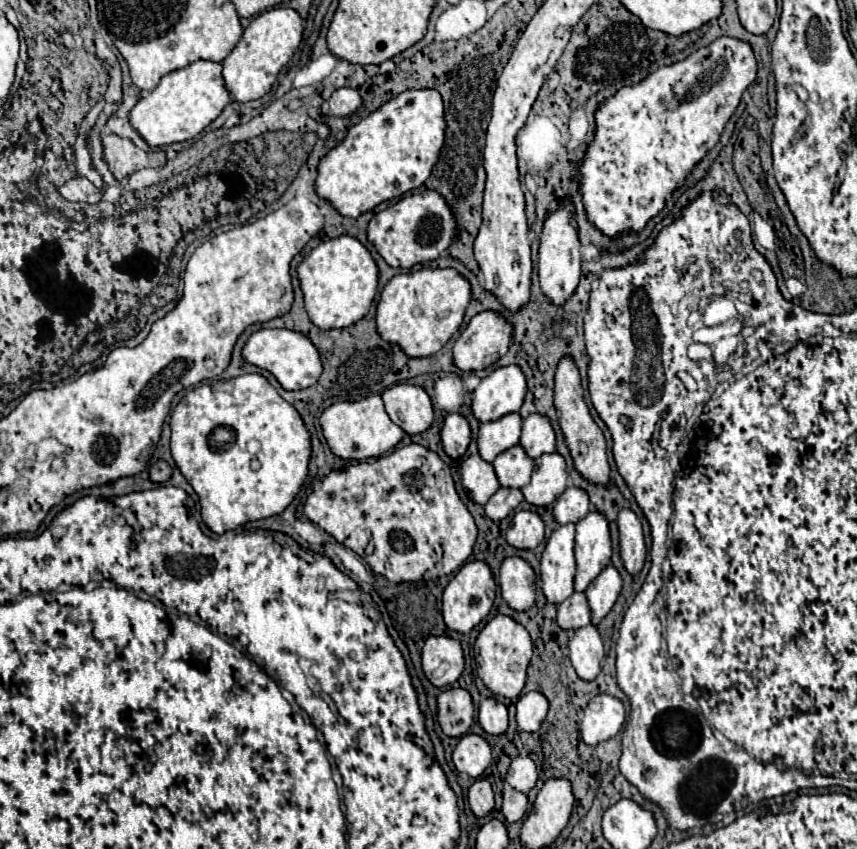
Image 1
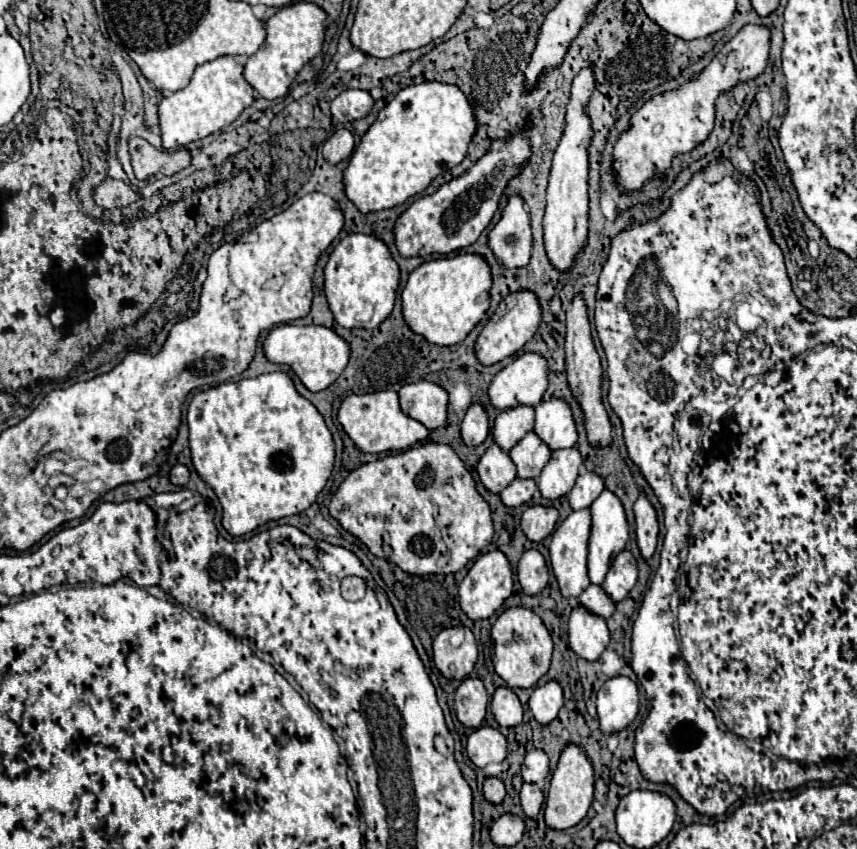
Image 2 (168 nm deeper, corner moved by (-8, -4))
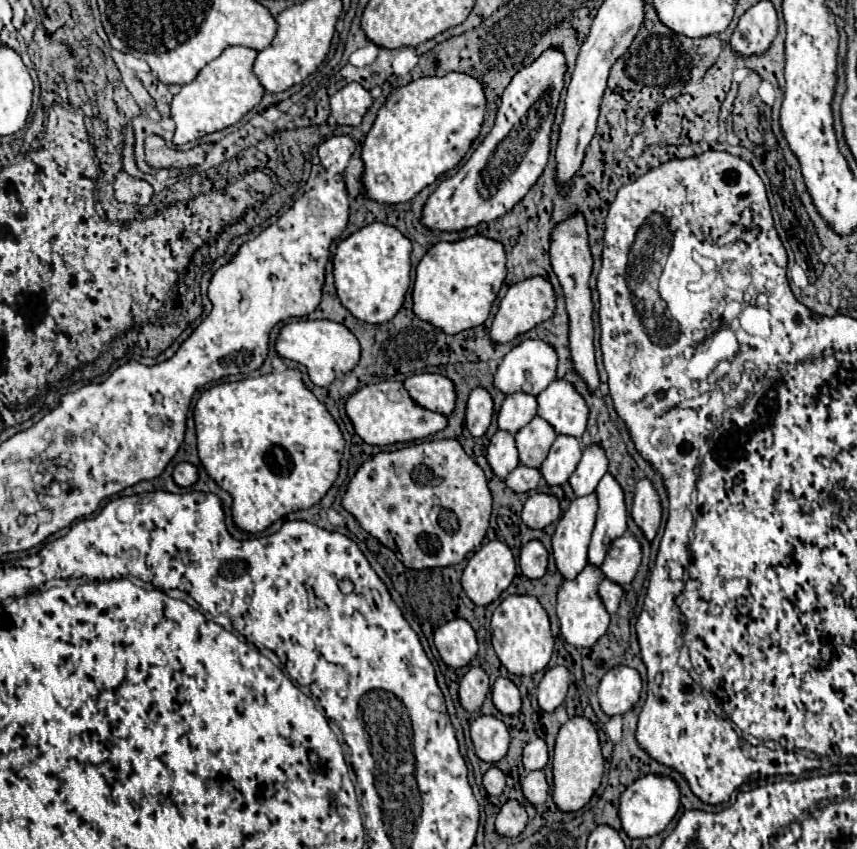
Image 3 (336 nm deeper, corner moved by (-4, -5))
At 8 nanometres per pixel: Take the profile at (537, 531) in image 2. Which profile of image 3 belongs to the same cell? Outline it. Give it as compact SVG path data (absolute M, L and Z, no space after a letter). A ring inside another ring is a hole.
M530 495L522 509L522 521L530 529L544 529L560 517L558 499L552 495Z

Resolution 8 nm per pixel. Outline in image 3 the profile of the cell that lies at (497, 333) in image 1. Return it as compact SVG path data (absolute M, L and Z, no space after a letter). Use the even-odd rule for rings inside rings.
M530 277L526 281L520 281L516 285L512 285L508 289L508 293L504 295L504 299L500 301L498 313L496 313L496 317L492 321L492 327L490 327L490 339L494 339L494 343L502 343L502 345L510 343L518 335L524 335L530 329L534 329L538 323L550 319L554 309L556 309L554 289L546 279Z

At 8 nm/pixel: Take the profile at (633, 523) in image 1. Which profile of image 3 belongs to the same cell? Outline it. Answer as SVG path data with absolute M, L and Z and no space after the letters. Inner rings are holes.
M648 479L638 481L636 493L634 493L634 503L632 503L632 519L644 533L646 541L652 541L662 519L662 507L660 507L660 497L654 491L652 483Z

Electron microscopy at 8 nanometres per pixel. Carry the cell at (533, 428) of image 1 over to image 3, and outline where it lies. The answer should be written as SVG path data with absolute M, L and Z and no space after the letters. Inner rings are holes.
M556 379L536 397L538 417L548 421L558 435L580 439L586 429L588 407L586 401L564 379Z

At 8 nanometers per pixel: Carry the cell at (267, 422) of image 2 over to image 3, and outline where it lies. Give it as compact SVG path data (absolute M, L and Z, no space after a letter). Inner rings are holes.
M298 369L250 377L236 383L220 383L206 389L194 407L194 423L200 463L204 471L230 493L232 517L240 531L260 533L292 511L310 509L326 495L338 477L344 437L326 407L306 389Z

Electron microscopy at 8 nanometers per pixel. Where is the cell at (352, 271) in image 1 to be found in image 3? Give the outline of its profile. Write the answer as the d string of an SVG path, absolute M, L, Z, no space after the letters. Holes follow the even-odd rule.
M384 223L366 225L340 241L332 259L332 275L342 307L360 321L390 321L402 307L410 287L410 251L410 241L398 229Z

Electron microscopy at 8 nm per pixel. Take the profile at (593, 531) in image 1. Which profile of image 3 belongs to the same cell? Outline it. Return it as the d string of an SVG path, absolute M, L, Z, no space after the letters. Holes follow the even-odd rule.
M606 473L596 487L598 497L598 517L592 533L592 541L588 547L588 563L594 567L602 565L610 543L626 533L626 505L624 493L616 479Z

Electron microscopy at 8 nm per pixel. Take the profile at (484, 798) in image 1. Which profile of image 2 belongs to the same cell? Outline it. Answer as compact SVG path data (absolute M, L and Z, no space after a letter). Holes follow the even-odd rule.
M486 778L484 782L484 798L492 804L500 804L506 796L506 790L504 790L504 782L500 778Z

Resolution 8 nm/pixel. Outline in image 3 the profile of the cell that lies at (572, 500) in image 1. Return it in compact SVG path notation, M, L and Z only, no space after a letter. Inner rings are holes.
M598 445L586 447L576 471L570 477L570 487L574 495L582 497L582 495L594 493L594 489L598 487L606 471L608 471L608 461L606 461L604 451Z

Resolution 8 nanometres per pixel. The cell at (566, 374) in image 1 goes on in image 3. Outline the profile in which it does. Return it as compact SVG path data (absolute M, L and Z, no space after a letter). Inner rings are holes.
M574 215L554 229L550 257L552 257L552 269L564 289L566 311L568 311L568 319L570 319L568 343L570 343L570 357L574 363L574 371L582 377L582 381L586 383L586 387L590 391L596 391L600 387L600 377L598 377L598 369L596 369L596 361L594 361L592 295L590 295L590 287L588 287L588 279L592 273L592 255L590 255L590 247L588 247L586 223L584 223L582 215Z

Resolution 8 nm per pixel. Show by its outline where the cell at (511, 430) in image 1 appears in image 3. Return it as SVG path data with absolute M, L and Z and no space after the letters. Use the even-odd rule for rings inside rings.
M514 393L508 395L502 403L502 409L498 413L498 429L516 435L534 417L536 417L536 397L526 393Z

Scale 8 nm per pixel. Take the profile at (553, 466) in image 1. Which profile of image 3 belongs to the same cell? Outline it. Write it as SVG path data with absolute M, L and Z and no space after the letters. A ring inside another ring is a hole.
M558 435L556 441L550 447L550 453L546 461L540 467L540 473L546 481L546 485L564 485L568 477L574 473L576 465L580 463L582 447L580 441L574 437Z

